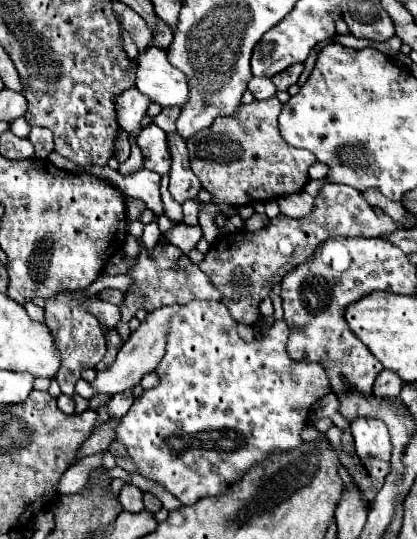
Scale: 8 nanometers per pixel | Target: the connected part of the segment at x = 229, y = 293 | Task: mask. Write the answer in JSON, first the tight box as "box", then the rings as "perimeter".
{"box":[198,184,400,326],"perimeter":[[[322,184],[314,198],[314,210],[308,216],[290,218],[278,214],[258,232],[242,230],[236,234],[222,234],[210,246],[198,268],[202,268],[202,272],[220,290],[220,302],[224,302],[224,306],[232,312],[236,324],[254,326],[260,320],[260,300],[264,300],[272,286],[280,284],[292,268],[306,262],[318,244],[336,236],[388,236],[388,232],[394,232],[398,226],[400,224],[390,220],[388,214],[376,216],[372,206],[364,200],[362,192],[346,184]]]}

